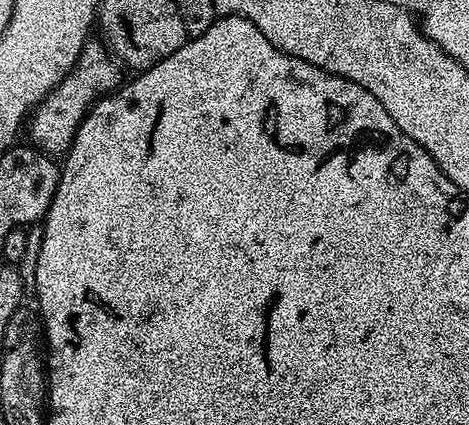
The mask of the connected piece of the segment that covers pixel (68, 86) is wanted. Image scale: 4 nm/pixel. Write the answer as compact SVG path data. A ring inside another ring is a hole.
M96 40L86 42L79 60L73 66L73 71L29 115L27 134L29 130L30 139L28 138L28 141L38 151L50 156L64 155L73 143L75 132L84 120L86 112L96 104L98 98L104 98L106 94L113 93L118 86L122 85L122 67L118 59L111 56L110 51L101 42L100 44Z

